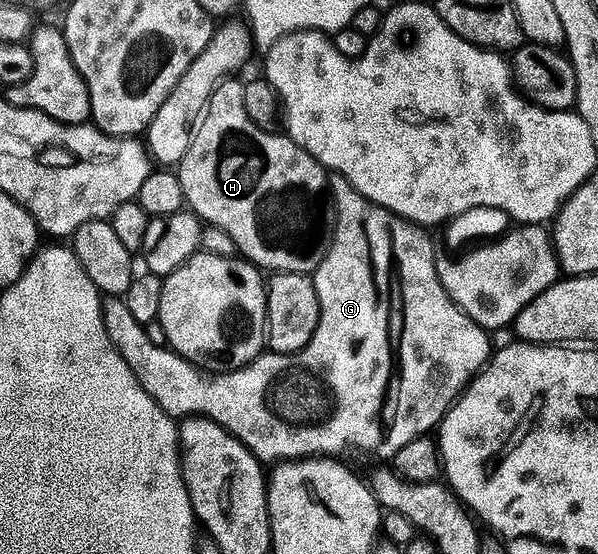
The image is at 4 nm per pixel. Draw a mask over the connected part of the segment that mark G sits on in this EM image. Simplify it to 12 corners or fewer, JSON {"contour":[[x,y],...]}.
{"contour":[[346,178],[295,355],[201,375],[125,298],[102,308],[144,393],[263,465],[382,461],[389,211]]}

